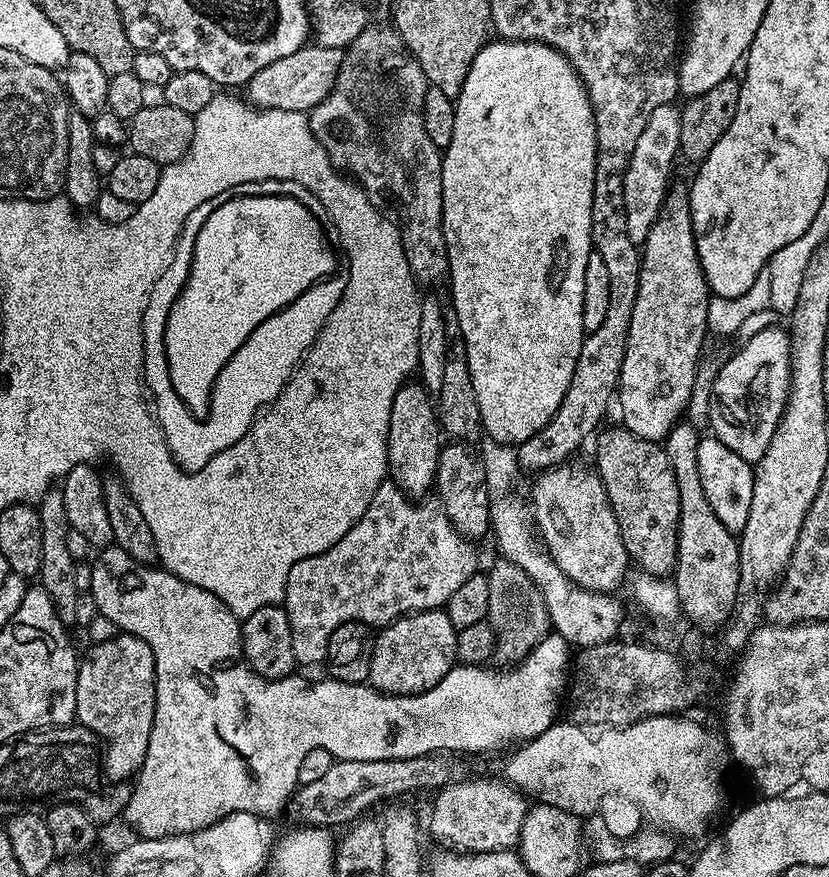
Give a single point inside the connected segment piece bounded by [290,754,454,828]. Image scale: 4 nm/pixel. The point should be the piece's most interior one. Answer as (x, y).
(342, 795)

